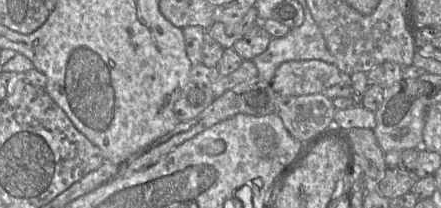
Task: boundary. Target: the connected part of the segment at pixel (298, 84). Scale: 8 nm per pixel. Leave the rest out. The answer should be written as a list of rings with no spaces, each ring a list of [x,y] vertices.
[[[322,60],[286,61],[276,70],[271,82],[279,95],[301,96],[323,93],[338,84],[341,71]]]

